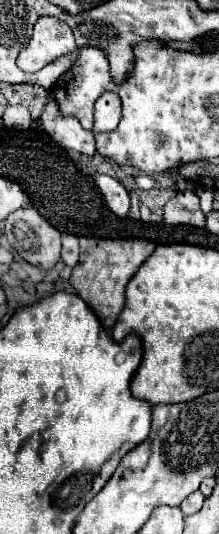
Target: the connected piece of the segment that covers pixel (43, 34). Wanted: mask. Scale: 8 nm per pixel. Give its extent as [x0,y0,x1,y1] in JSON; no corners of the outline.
[18,17,76,73]

